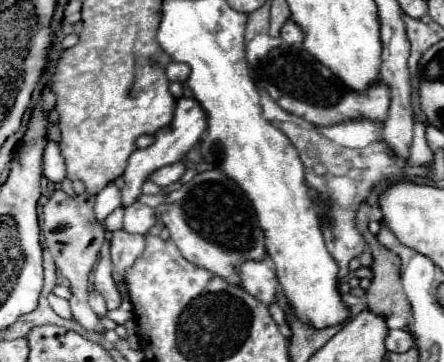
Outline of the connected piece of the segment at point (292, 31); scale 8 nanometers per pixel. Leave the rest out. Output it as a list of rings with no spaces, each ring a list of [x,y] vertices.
[[[287,20],[287,22],[283,24],[283,28],[281,28],[281,38],[283,38],[287,44],[299,44],[299,42],[303,40],[303,32],[301,32],[301,28],[299,28],[295,22]]]

